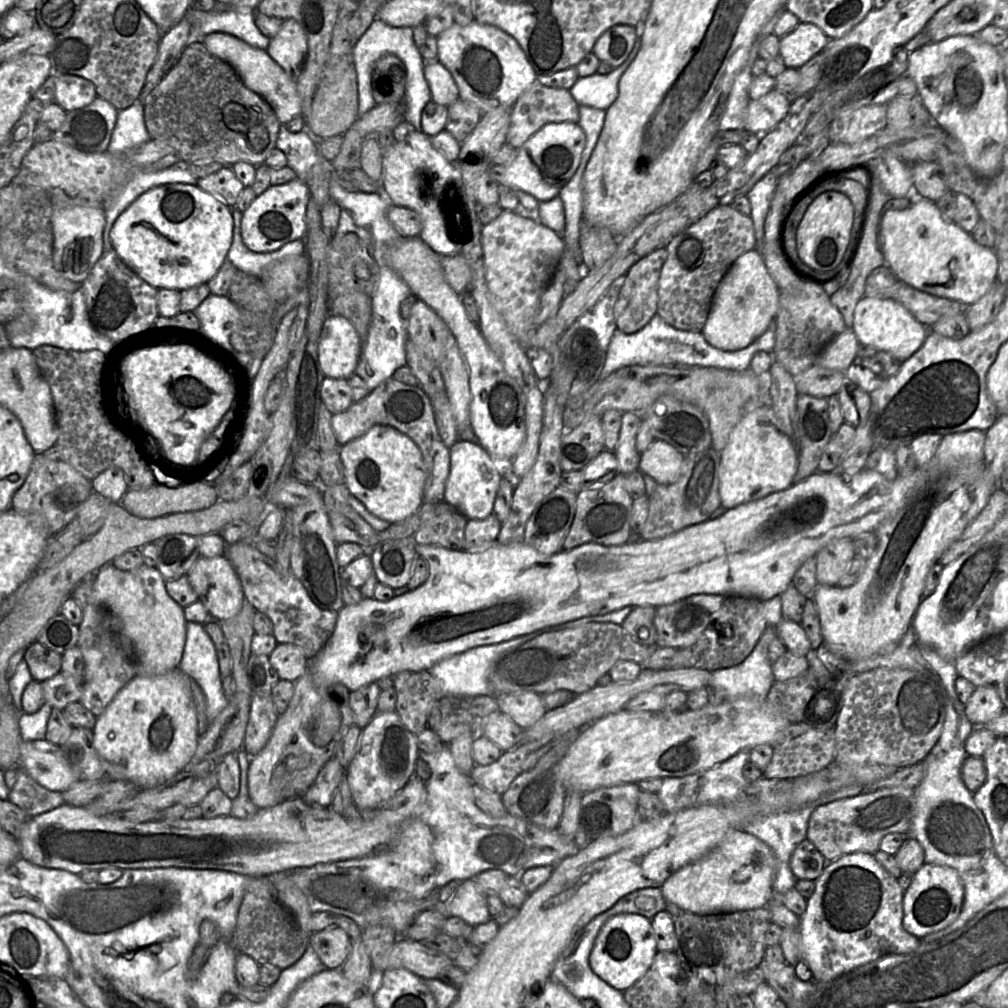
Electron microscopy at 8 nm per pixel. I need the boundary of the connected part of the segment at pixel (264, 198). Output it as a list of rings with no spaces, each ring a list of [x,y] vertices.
[[[298,178],[287,184],[271,185],[242,214],[241,236],[245,246],[255,253],[269,253],[289,242],[304,238],[307,233],[306,212],[310,198],[307,184]]]

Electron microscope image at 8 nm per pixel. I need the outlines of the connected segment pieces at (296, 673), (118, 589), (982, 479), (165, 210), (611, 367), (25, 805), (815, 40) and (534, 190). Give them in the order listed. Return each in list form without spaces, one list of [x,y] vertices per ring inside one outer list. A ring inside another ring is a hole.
[[[277,643],[268,657],[280,679],[295,681],[307,671],[308,659],[292,643]]]
[[[113,563],[99,568],[93,586],[94,597],[118,619],[124,636],[131,643],[137,675],[157,676],[177,668],[186,640],[186,622],[183,607],[176,603],[165,589],[165,580],[156,567],[144,565],[123,571]]]
[[[977,429],[943,436],[938,449],[936,450],[931,460],[931,463],[926,466],[929,474],[929,480],[926,482],[925,485],[923,485],[921,488],[917,489],[910,495],[904,506],[899,509],[899,511],[894,516],[885,520],[877,527],[875,531],[873,531],[877,535],[878,545],[874,553],[869,558],[867,558],[866,567],[860,579],[851,586],[847,587],[839,587],[836,585],[831,586],[825,584],[818,584],[816,586],[813,592],[813,600],[816,603],[820,616],[823,646],[832,654],[840,656],[841,658],[848,661],[848,663],[856,663],[872,656],[887,654],[891,652],[905,635],[905,633],[911,626],[912,619],[915,615],[920,601],[923,598],[922,592],[925,587],[925,581],[929,570],[935,563],[939,563],[939,558],[946,550],[946,548],[956,539],[958,539],[966,530],[966,528],[971,524],[971,522],[978,516],[978,514],[986,506],[989,498],[996,491],[996,489],[1000,489],[998,487],[998,481],[989,472],[989,469],[985,462],[985,439],[986,433]]]
[[[166,184],[136,199],[115,221],[110,240],[112,249],[142,280],[157,290],[183,291],[208,283],[227,260],[233,240],[232,208],[197,185]]]
[[[659,314],[634,334],[625,334],[616,329],[608,346],[599,381],[626,366],[685,365],[746,371],[750,368],[753,356],[759,351],[773,352],[776,342],[776,324],[773,324],[746,348],[737,351],[724,351],[710,345],[702,332],[679,330],[669,325]]]
[[[21,769],[18,771],[16,782],[10,789],[7,800],[24,810],[29,817],[40,815],[65,804],[62,793],[51,791],[41,786]]]
[[[800,22],[791,32],[780,38],[779,55],[787,69],[799,69],[821,53],[829,40],[818,26]]]
[[[549,123],[532,135],[516,151],[516,157],[509,165],[490,162],[489,172],[500,185],[513,190],[522,190],[534,196],[539,202],[557,197],[579,167],[586,136],[578,123]]]

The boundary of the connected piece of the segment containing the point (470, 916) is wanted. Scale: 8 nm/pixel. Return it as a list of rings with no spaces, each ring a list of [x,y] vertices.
[[[472,879],[463,881],[452,899],[446,903],[438,902],[433,909],[441,912],[446,917],[457,916],[471,926],[486,923],[492,918],[487,906],[487,894]]]

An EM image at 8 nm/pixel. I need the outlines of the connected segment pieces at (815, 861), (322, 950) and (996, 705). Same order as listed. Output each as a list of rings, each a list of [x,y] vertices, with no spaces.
[[[808,838],[798,844],[790,858],[790,867],[797,880],[815,881],[826,864],[827,860]]]
[[[334,925],[313,932],[310,935],[309,944],[326,969],[340,969],[351,951],[352,939],[342,928]]]
[[[976,687],[965,703],[966,716],[975,727],[985,725],[1004,711],[1002,700],[993,687]]]

